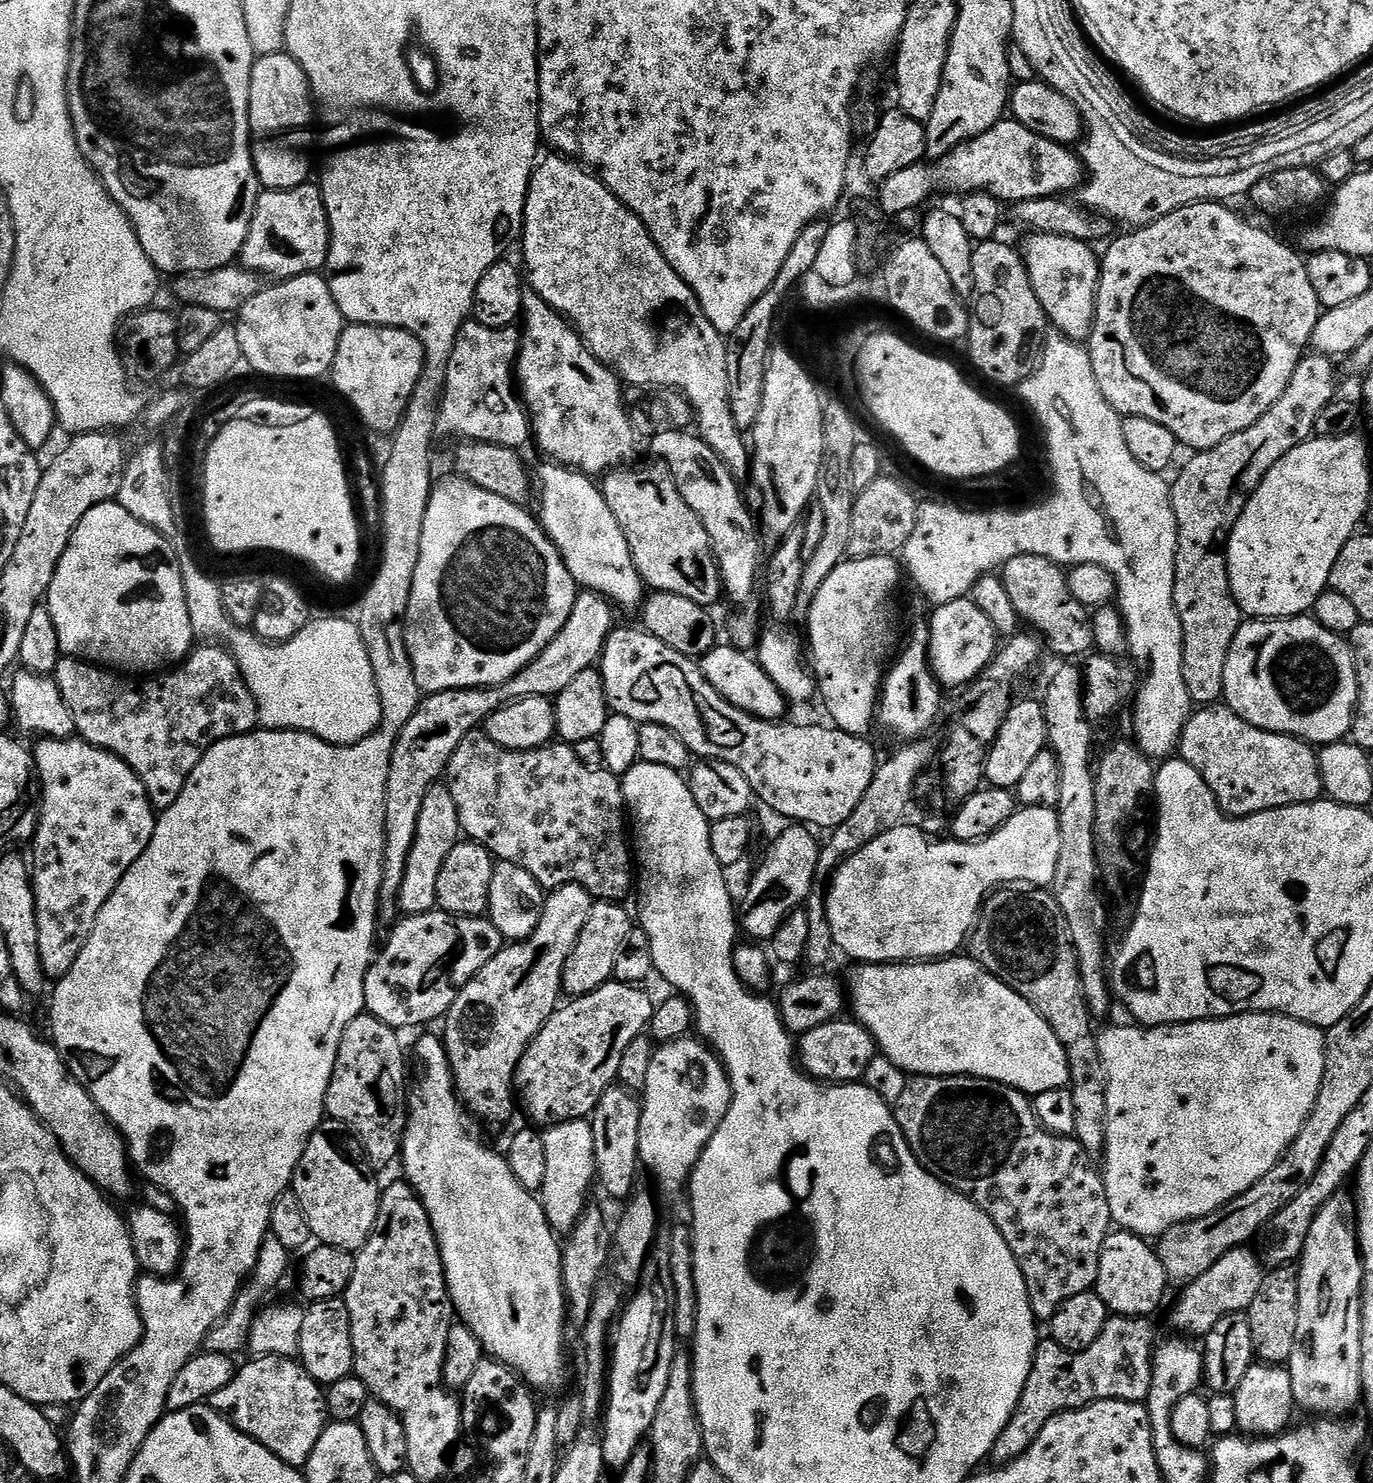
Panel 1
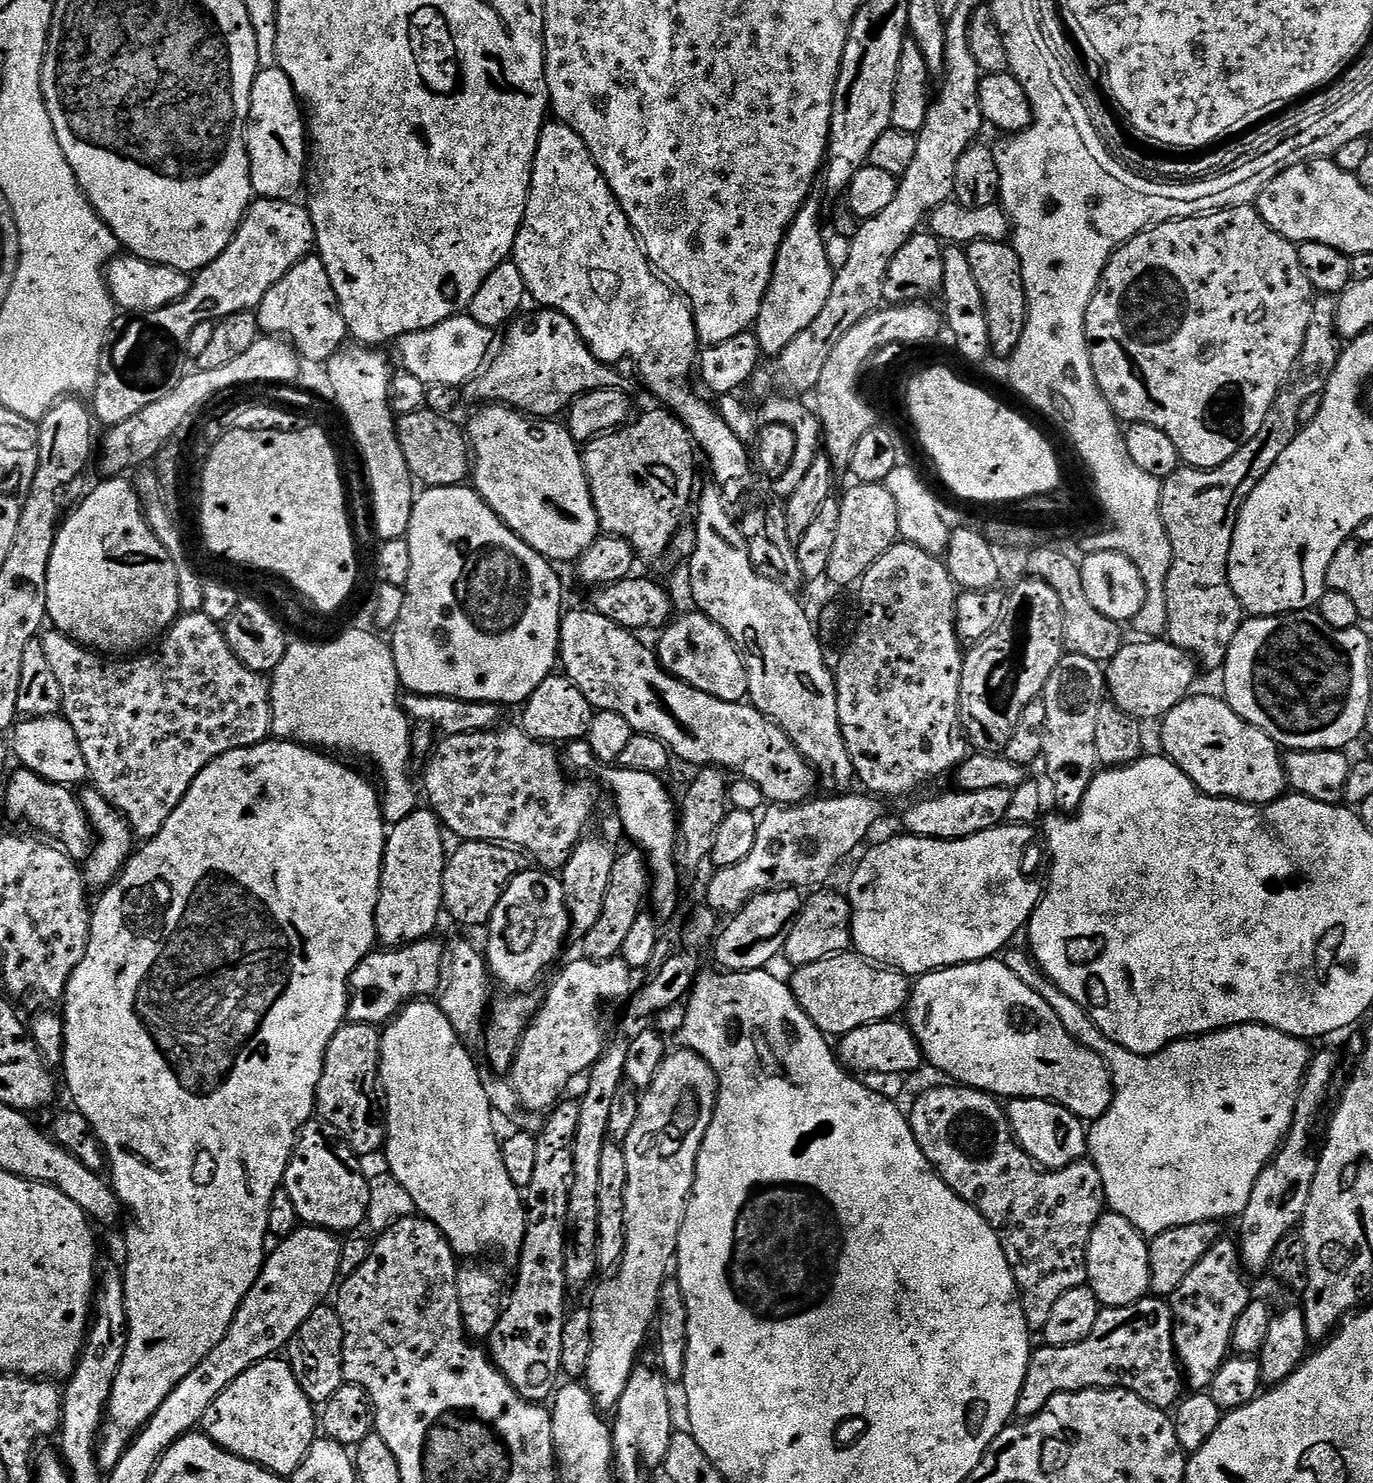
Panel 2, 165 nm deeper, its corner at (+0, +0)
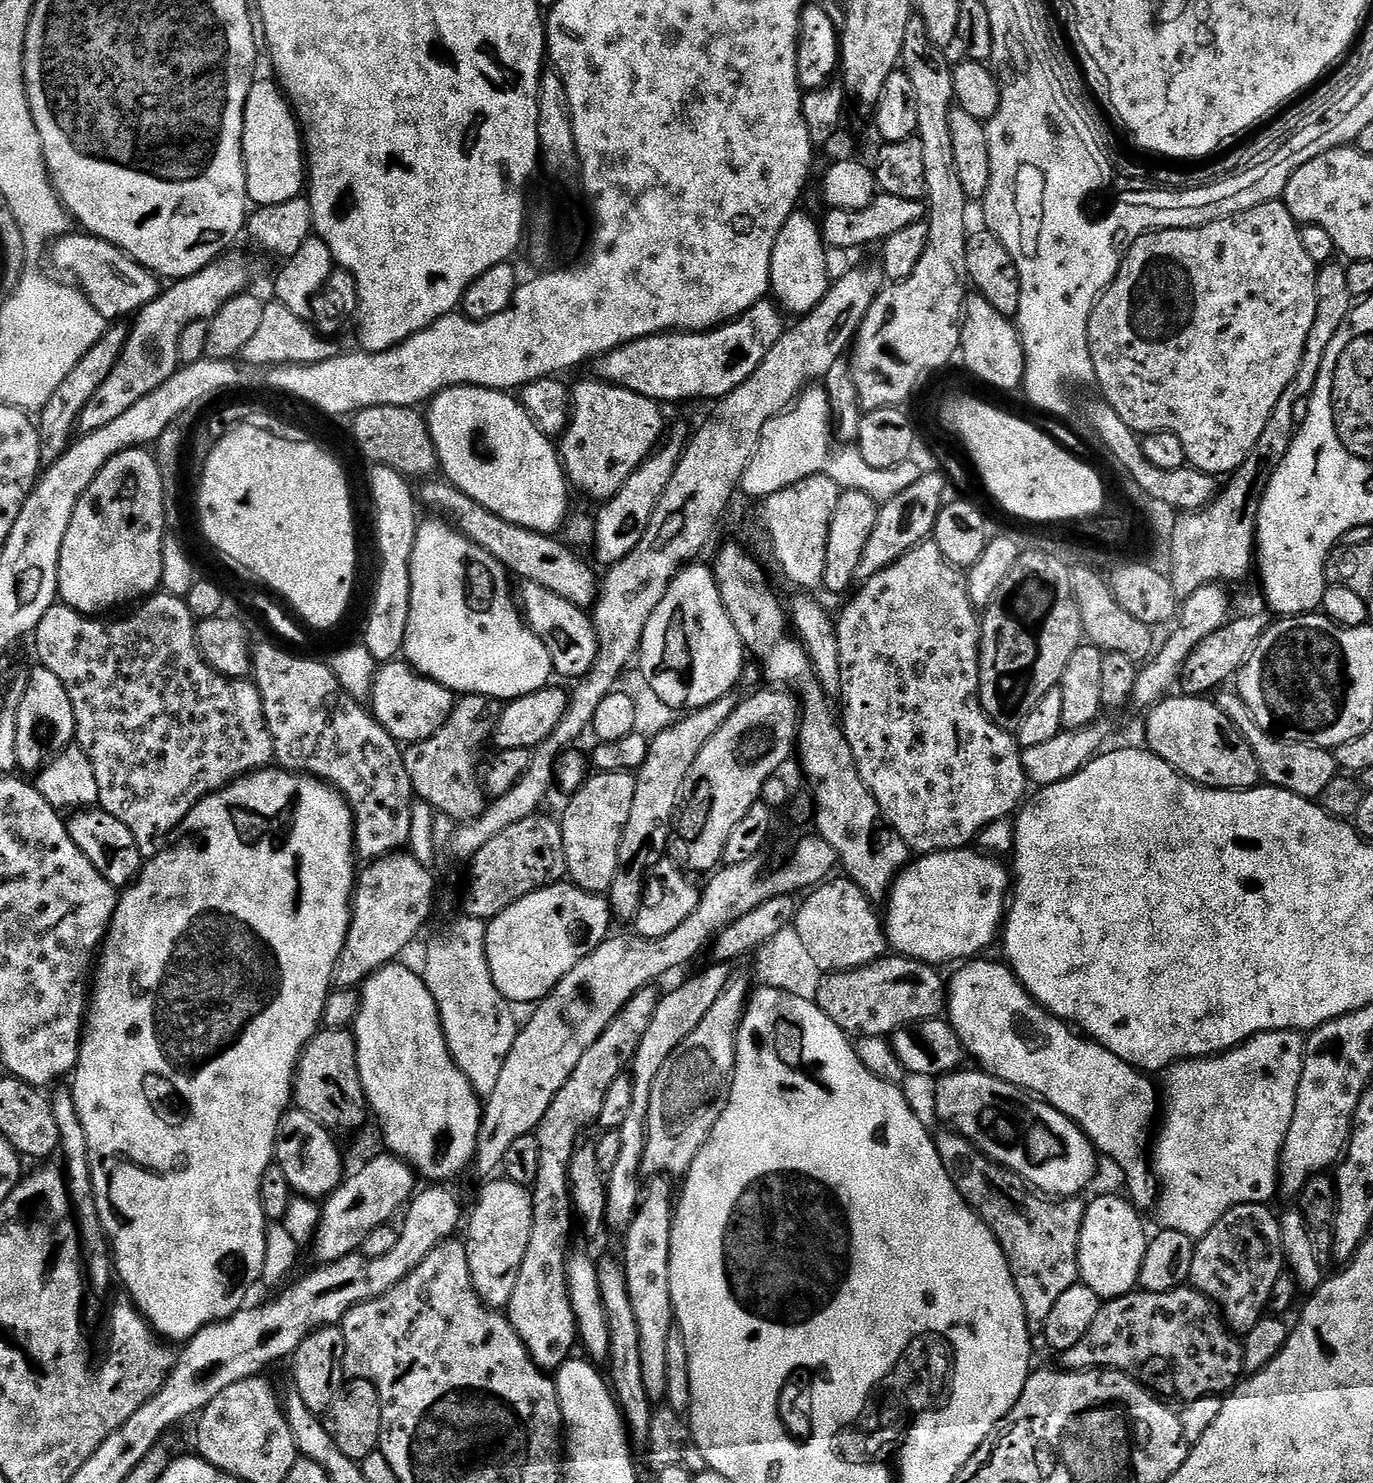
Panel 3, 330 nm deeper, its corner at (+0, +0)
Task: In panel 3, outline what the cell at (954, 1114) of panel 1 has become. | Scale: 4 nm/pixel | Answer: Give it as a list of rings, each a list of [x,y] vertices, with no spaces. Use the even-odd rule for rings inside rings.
[[[951,1130],[937,1135],[935,1142],[946,1166],[946,1174],[950,1174],[958,1194],[962,1194],[1002,1246],[1029,1325],[1042,1326],[1046,1318],[1050,1318],[1050,1309],[1061,1294],[1066,1294],[1066,1290],[1080,1280],[1078,1242],[1085,1201],[1080,1198],[1045,1198],[1029,1190],[1019,1176],[993,1164],[964,1136]]]

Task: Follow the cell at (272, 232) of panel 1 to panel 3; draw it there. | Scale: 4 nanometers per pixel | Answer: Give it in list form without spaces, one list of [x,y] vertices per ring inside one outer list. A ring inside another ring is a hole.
[[[225,254],[219,260],[207,264],[198,274],[169,283],[159,296],[135,313],[128,329],[126,346],[114,370],[110,370],[110,378],[98,386],[98,394],[94,394],[94,398],[90,398],[82,410],[78,425],[81,433],[93,432],[114,422],[114,418],[130,410],[134,402],[158,390],[158,386],[162,386],[162,382],[169,380],[176,369],[181,367],[178,338],[182,338],[182,330],[186,330],[190,322],[211,320],[214,314],[218,314],[218,310],[222,310],[222,306],[226,306],[226,302],[241,295],[247,289],[244,287],[252,280],[251,262],[244,256],[232,255]]]

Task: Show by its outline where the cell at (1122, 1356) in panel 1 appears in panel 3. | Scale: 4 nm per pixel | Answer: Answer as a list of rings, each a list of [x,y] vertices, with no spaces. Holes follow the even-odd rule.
[[[1181,1286],[1173,1292],[1133,1290],[1127,1296],[1101,1303],[1098,1318],[1094,1318],[1090,1330],[1086,1330],[1082,1342],[1063,1352],[1062,1360],[1063,1367],[1073,1372],[1086,1372],[1090,1368],[1125,1372],[1157,1397],[1168,1402],[1180,1400],[1181,1405],[1203,1396],[1220,1396],[1235,1389],[1244,1372],[1241,1341],[1214,1311],[1212,1301],[1191,1286]]]

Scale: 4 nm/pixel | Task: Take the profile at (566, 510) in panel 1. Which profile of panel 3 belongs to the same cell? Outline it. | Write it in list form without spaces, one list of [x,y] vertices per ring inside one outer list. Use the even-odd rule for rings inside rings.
[[[446,388],[432,397],[427,408],[428,436],[436,447],[438,468],[441,473],[444,471],[442,476],[447,483],[506,522],[549,534],[563,529],[570,515],[570,481],[560,462],[560,453],[557,445],[534,426],[530,414],[515,395],[494,388]]]

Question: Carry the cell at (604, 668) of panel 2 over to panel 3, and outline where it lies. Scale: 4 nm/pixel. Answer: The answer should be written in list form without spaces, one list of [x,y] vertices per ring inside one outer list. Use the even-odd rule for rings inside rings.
[[[525,583],[524,589],[521,590],[520,596],[518,592],[518,608],[522,613],[524,622],[528,629],[535,634],[537,638],[546,646],[546,650],[552,656],[552,667],[555,675],[572,676],[571,678],[579,678],[588,673],[594,658],[596,657],[596,635],[592,626],[589,613],[585,609],[574,606],[568,600],[558,598],[558,594],[554,594],[550,590],[546,590],[546,586],[538,586],[537,584]]]

